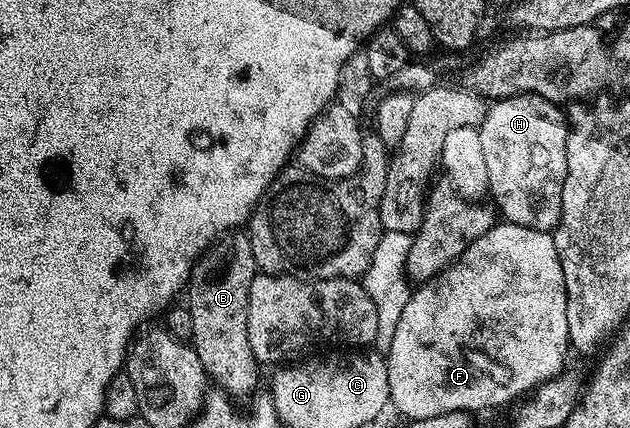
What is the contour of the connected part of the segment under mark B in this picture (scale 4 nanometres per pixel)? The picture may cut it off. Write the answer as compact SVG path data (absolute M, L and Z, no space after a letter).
M233 230L219 237L193 264L186 288L186 307L194 322L190 343L208 373L209 381L216 383L217 380L223 391L237 397L255 393L262 372L261 365L254 358L254 350L250 350L250 334L246 334L248 291L250 282L254 282L257 275L250 238L243 231Z

